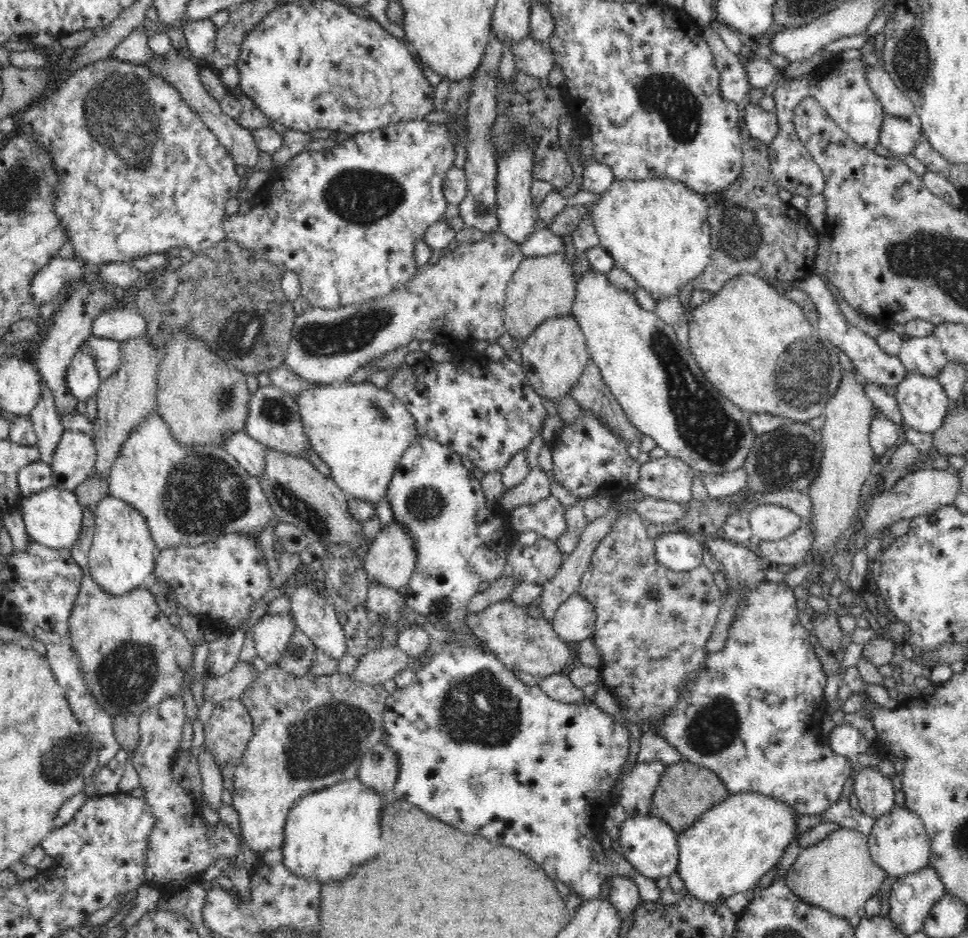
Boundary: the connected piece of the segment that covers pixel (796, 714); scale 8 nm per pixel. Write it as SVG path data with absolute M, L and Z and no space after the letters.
M767 581L764 584L760 584L746 596L746 602L739 602L736 613L736 619L730 625L724 648L721 651L706 654L696 682L684 684L684 692L680 694L680 700L676 702L676 706L672 706L672 712L666 714L664 718L660 718L654 724L653 730L664 737L672 746L676 747L676 750L683 754L686 761L715 772L731 794L742 792L764 794L791 806L798 815L820 815L825 810L828 810L832 804L838 802L842 790L844 790L844 784L846 784L846 780L850 776L854 760L839 756L828 744L824 745L819 741L819 736L823 732L821 729L822 716L827 711L824 698L827 676L824 674L821 660L814 653L814 645L808 639L810 633L800 623L803 615L798 610L794 588L790 587L786 582Z

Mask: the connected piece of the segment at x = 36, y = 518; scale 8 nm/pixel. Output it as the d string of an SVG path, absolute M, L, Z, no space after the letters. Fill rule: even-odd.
M50 486L40 493L23 497L17 510L24 519L26 532L32 541L62 551L68 551L76 544L82 526L83 509L74 492Z

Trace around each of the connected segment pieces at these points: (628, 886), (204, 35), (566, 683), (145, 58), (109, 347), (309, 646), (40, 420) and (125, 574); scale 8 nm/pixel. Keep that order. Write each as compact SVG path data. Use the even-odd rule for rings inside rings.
M614 876L611 881L611 891L608 894L607 901L613 904L617 910L619 919L624 922L630 912L639 905L641 896L640 889L629 876Z
M211 18L188 21L184 27L184 35L188 42L186 53L197 62L209 61L216 50L217 30Z
M554 673L534 680L550 698L565 703L585 703L592 697L585 696L583 689L576 688L566 673Z
M141 25L117 47L114 53L110 54L110 57L134 65L148 65L155 60L155 54L148 46L149 37L149 27Z
M93 334L89 336L86 343L92 349L92 358L96 361L100 380L108 380L120 368L122 341L98 338Z
M296 627L277 666L294 676L304 676L312 668L314 654L315 644L306 633Z
M40 376L40 400L36 404L36 408L32 410L30 419L35 428L37 435L37 447L39 450L40 461L51 465L56 447L60 442L64 430L60 415L57 411L57 406L54 404L54 397L49 386L43 381Z
M112 496L100 500L95 514L96 522L87 570L108 594L126 594L143 585L155 568L157 549L148 523L136 508Z

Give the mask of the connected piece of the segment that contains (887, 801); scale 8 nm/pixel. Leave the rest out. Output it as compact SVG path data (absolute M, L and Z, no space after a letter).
M864 767L855 776L854 793L861 812L880 818L894 810L894 786L890 776L884 776L876 767Z

